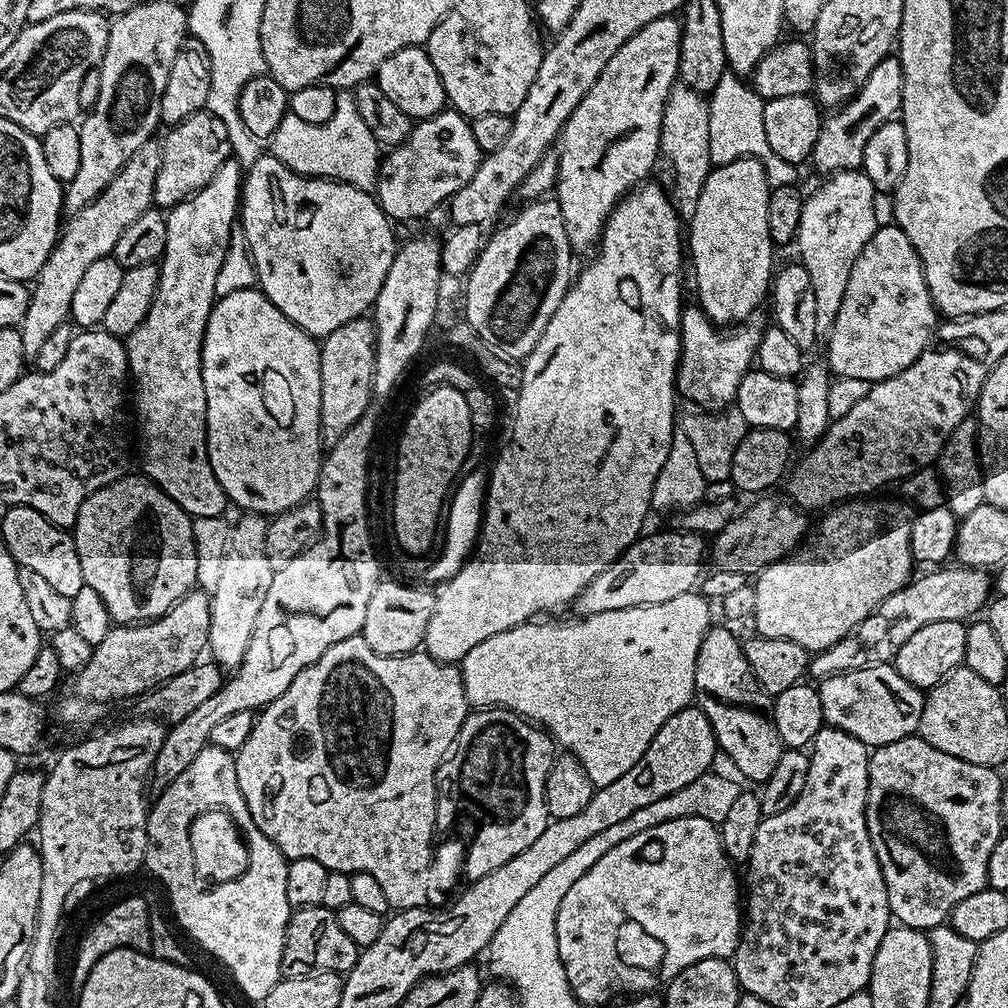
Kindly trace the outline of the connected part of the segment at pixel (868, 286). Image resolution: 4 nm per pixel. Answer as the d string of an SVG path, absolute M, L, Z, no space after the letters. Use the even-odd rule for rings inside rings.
M888 222L885 228L884 225L877 227L876 232L870 238L870 242L866 242L866 246L858 254L858 258L854 262L854 270L850 270L850 282L846 282L846 294L842 294L842 306L838 309L838 318L834 318L834 326L826 338L826 344L828 344L826 363L829 373L836 378L862 378L869 382L885 380L894 374L902 374L902 370L906 370L911 366L912 363L930 347L937 332L938 313L936 307L932 305L930 290L926 286L922 262L918 258L916 248L910 246L910 238L906 238L906 234L901 228L896 227L895 223Z

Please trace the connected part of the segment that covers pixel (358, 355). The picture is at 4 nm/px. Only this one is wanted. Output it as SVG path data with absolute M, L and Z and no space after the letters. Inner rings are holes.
M354 318L338 330L330 330L319 341L320 346L320 443L325 449L333 448L355 424L369 411L368 403L374 400L372 395L372 379L374 378L374 366L376 365L376 325L371 319Z

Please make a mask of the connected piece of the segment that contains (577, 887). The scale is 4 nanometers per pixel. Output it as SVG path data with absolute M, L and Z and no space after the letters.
M687 816L686 818L674 818L662 822L658 826L650 826L650 830L642 830L642 834L626 838L626 842L618 842L614 850L606 850L570 890L566 890L566 898L562 898L562 906L558 910L556 919L556 937L558 938L558 954L564 963L566 978L570 982L572 992L581 1005L604 1004L611 996L619 992L632 992L628 994L648 994L661 986L667 985L686 966L694 962L702 962L702 958L711 956L731 957L735 953L740 941L740 930L742 927L742 888L736 885L736 872L732 868L728 856L722 846L722 838L717 825L712 824L706 818Z

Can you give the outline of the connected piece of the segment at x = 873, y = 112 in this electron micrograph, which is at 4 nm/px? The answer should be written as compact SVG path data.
M885 58L882 62L878 62L870 78L866 78L866 82L861 86L860 92L835 109L829 115L832 116L829 120L827 117L821 123L818 142L814 142L810 164L813 164L818 171L824 172L820 174L859 169L863 165L870 138L874 138L876 131L886 122L895 120L901 115L903 85L904 75L899 59Z

